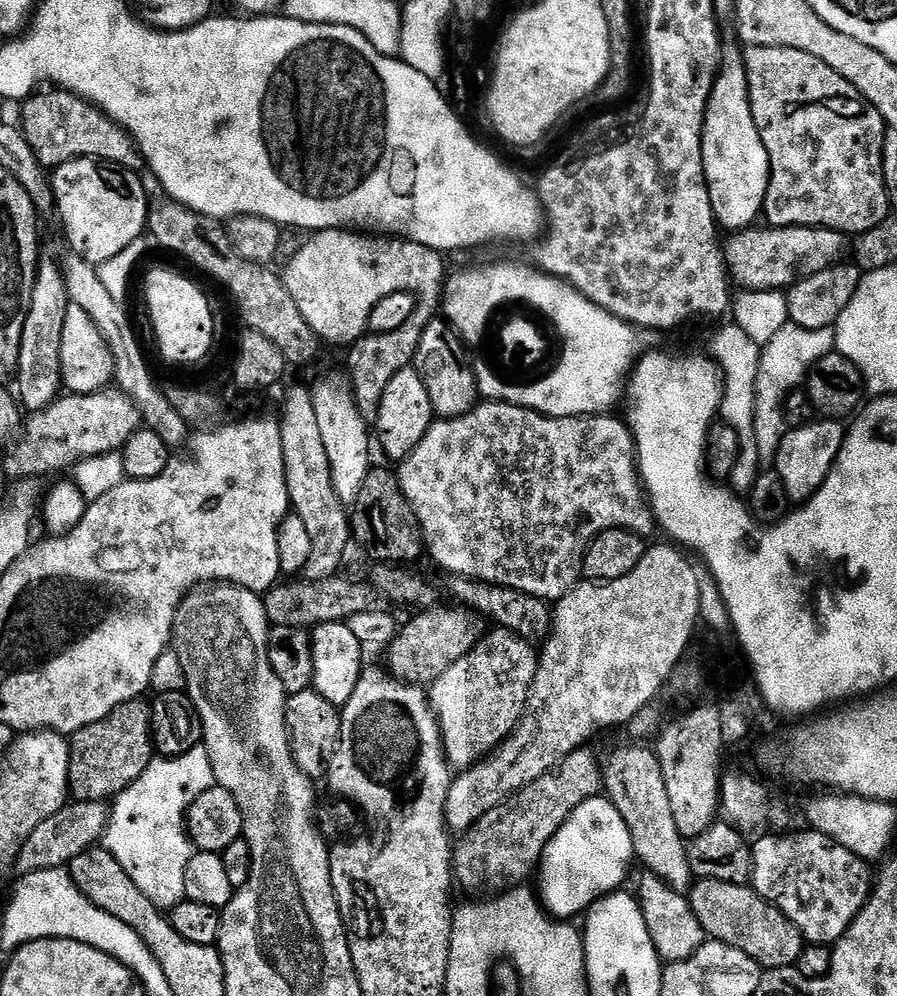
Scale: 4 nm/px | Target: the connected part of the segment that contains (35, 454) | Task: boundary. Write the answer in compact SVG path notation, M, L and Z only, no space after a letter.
M117 388L84 396L61 395L50 407L31 411L25 417L21 434L14 442L17 443L8 452L8 470L20 480L66 472L78 462L91 462L123 451L126 442L142 425L143 416L137 404Z

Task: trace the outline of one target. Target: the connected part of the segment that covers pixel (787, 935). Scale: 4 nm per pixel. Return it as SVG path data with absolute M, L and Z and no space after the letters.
M696 880L691 888L692 909L711 939L741 948L765 969L799 965L800 956L806 947L804 935L796 929L794 922L790 922L790 918L786 918L786 914L762 899L755 888L717 880Z

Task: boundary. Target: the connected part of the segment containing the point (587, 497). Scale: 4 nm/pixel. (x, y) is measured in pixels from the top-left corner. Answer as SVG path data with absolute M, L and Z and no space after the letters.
M503 402L477 403L464 416L437 419L418 442L417 448L405 457L398 468L400 489L404 497L412 503L416 519L420 521L420 530L424 534L427 551L453 577L467 577L498 587L512 588L522 594L532 595L545 602L555 602L564 597L571 588L581 583L584 570L584 555L592 540L612 528L625 528L638 536L651 537L654 532L652 509L640 483L640 473L636 466L636 453L632 443L632 433L627 423L612 418L585 418L583 416L544 416L541 412L532 412L529 408L520 408L516 404Z

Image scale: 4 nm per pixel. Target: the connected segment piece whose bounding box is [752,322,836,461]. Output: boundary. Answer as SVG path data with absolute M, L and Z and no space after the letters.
M791 322L772 337L760 354L755 382L755 418L752 433L756 448L764 460L771 461L788 430L782 412L790 392L807 381L807 376L819 360L835 351L836 332L832 328L810 331Z

